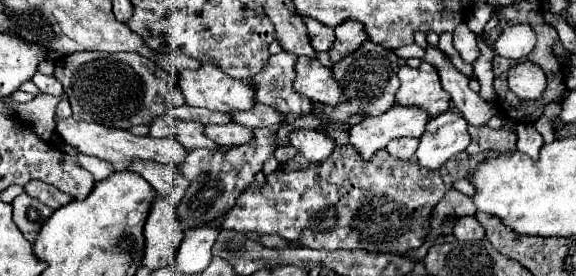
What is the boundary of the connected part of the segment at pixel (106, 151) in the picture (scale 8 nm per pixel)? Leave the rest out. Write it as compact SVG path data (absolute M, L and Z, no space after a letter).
M55 118L57 124L57 134L73 148L77 148L83 154L93 154L103 160L109 160L113 166L129 164L129 160L153 160L167 164L171 168L177 168L181 160L185 160L187 150L177 144L173 138L151 138L151 136L135 136L129 130L119 130L119 128L109 128L97 122L77 122L73 118Z

